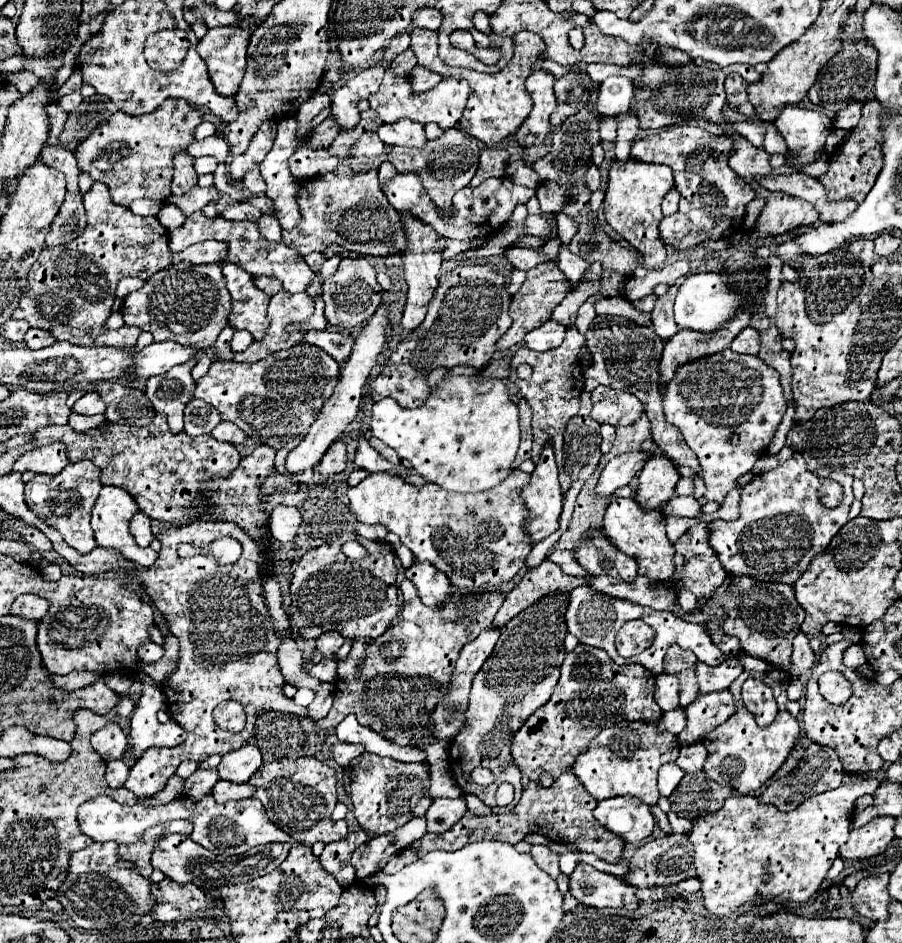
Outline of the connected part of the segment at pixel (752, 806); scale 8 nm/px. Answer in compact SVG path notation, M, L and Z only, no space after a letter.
M870 777L870 783L824 791L810 799L804 799L794 811L788 813L778 811L774 805L762 805L752 795L732 795L730 799L726 799L720 811L700 817L690 833L690 841L694 843L696 877L702 881L704 909L712 915L728 917L748 911L756 905L758 897L784 897L796 903L806 903L820 889L826 871L838 857L838 849L848 839L854 817L854 799L864 793L874 793L878 785L880 781Z

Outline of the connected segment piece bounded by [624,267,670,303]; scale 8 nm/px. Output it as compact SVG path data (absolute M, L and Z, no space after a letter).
M638 267L638 269L626 279L624 297L626 297L630 303L634 303L634 301L644 299L646 295L650 295L656 285L666 283L666 279L670 277L670 275L662 273L662 271L666 271L666 267L660 269L660 271L648 271L648 269L644 269L644 267Z

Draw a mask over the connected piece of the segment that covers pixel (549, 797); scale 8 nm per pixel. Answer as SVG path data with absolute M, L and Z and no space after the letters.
M564 771L554 783L552 787L542 787L538 783L528 783L522 791L522 799L520 803L504 813L504 815L488 815L488 817L478 817L472 813L466 813L450 831L446 833L426 833L422 839L418 839L414 845L414 849L418 849L420 857L436 851L436 849L444 849L444 851L454 851L460 849L462 845L474 843L474 841L482 841L482 839L500 839L500 841L522 841L526 833L540 833L546 835L552 841L558 843L576 843L580 851L586 853L594 853L598 859L604 859L608 863L618 863L618 859L622 857L622 839L618 839L618 835L612 835L606 827L602 827L592 811L596 807L596 799L582 787L582 783L578 781L578 777L574 775L574 771Z

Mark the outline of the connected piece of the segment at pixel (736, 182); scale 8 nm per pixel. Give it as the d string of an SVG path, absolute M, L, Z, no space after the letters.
M688 125L668 127L668 129L662 129L660 133L654 133L654 135L648 135L644 139L634 141L634 145L630 149L632 159L644 161L644 163L662 163L674 171L674 183L676 183L676 189L680 193L682 205L680 205L678 213L662 219L662 223L660 223L662 241L672 243L676 249L684 251L684 249L696 247L704 239L724 239L724 237L730 237L730 235L742 231L742 217L744 217L746 205L756 197L756 193L746 181L742 181L742 177L738 177L728 167L732 147L734 147L732 135L712 135L712 133L706 133L706 129L688 127Z

